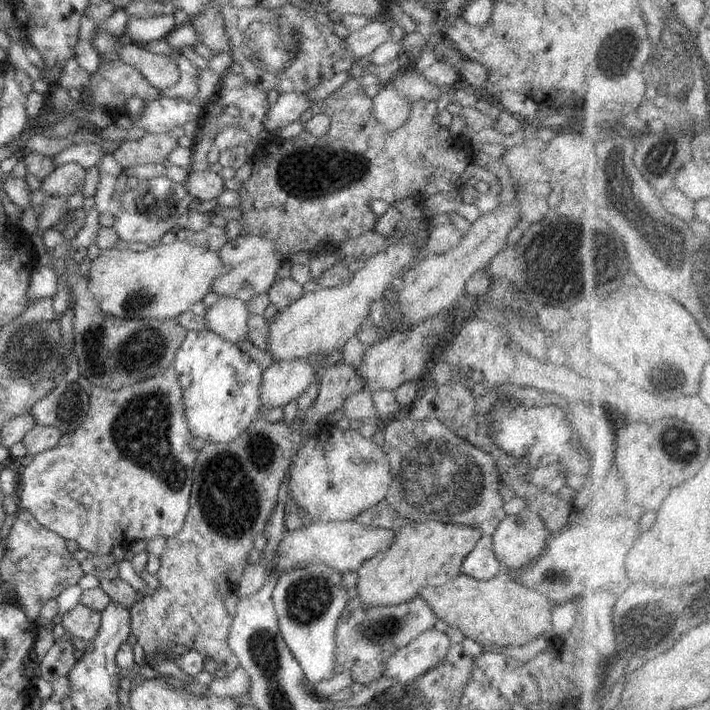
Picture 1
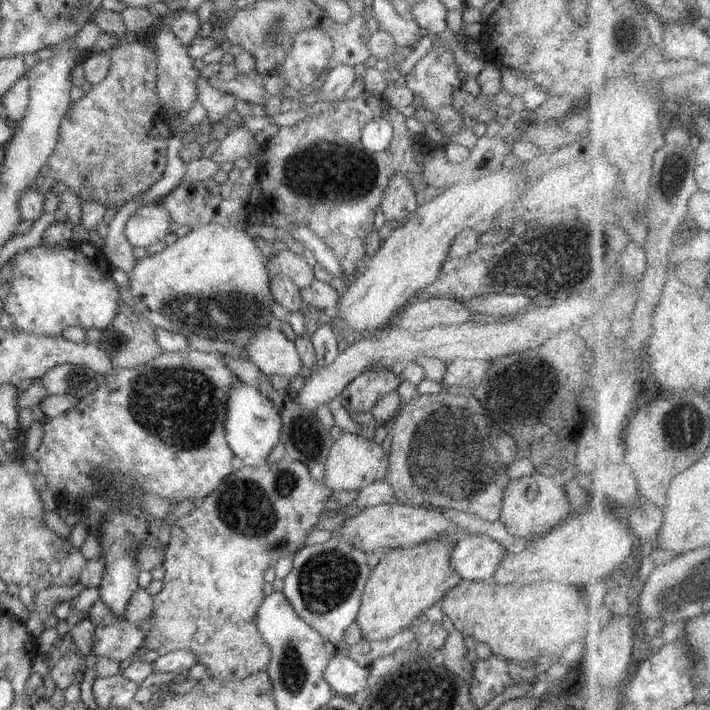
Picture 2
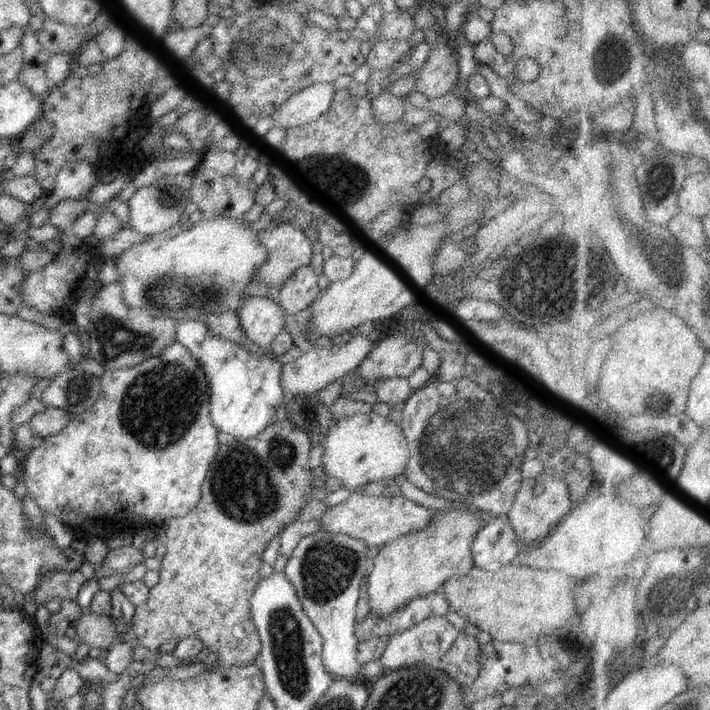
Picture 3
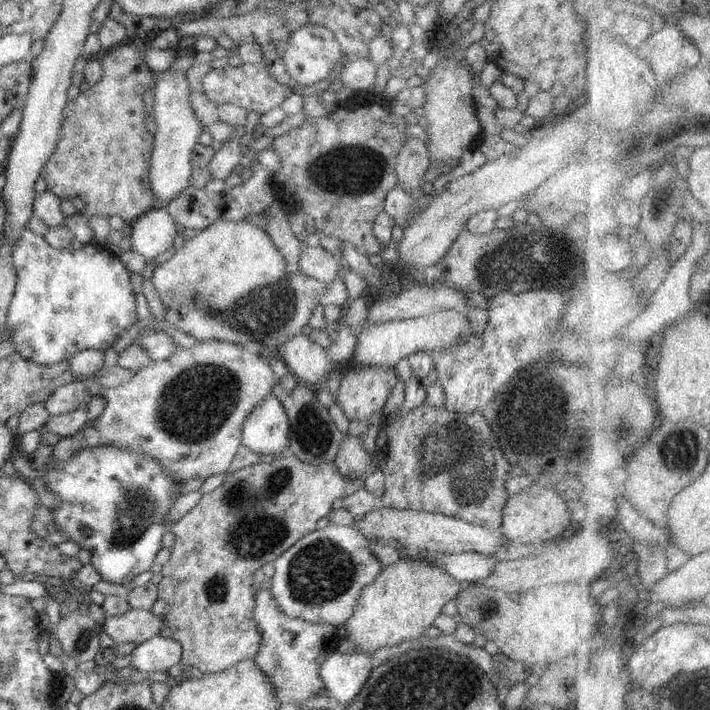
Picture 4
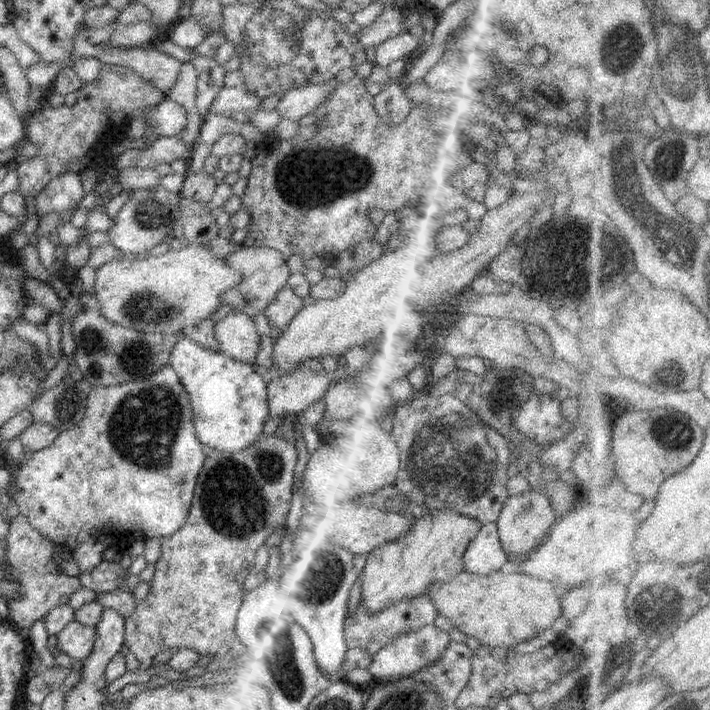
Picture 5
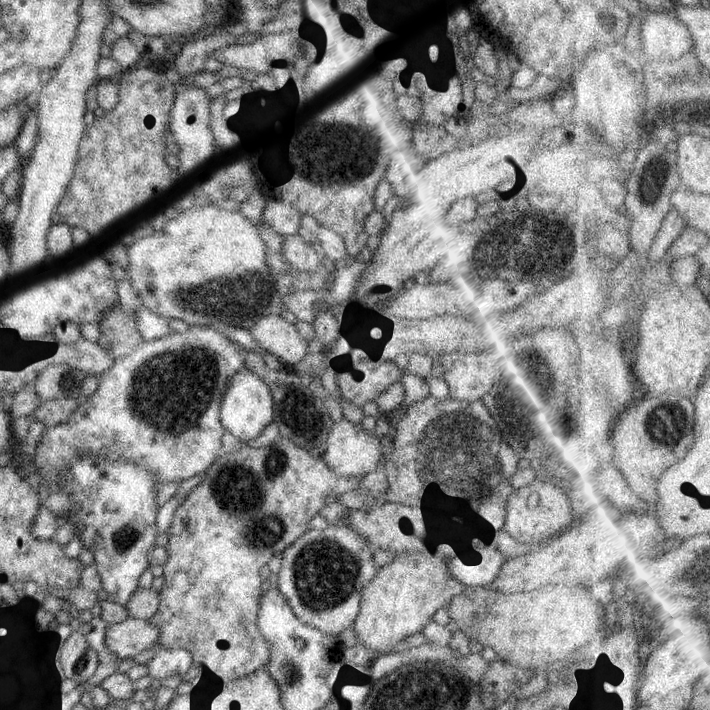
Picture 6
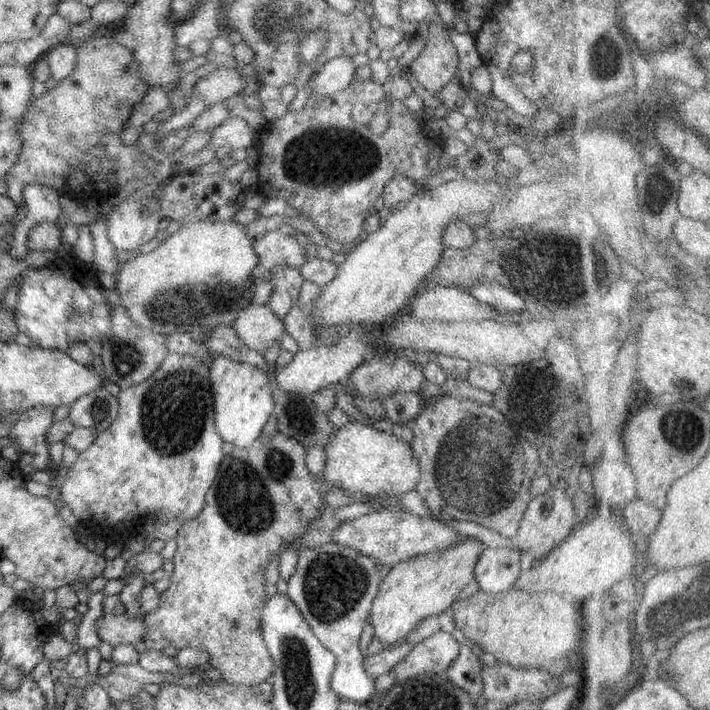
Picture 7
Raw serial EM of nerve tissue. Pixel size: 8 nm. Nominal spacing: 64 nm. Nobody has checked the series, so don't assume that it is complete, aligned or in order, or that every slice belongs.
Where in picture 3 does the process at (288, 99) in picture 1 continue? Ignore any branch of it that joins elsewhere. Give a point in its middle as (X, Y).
(309, 103)

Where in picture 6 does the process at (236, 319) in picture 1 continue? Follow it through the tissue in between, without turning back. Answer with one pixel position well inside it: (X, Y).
(274, 334)

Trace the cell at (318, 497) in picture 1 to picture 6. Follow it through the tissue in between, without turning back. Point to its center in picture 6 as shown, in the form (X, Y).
(351, 452)

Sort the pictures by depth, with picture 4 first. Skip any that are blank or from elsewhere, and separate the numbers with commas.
4, 6, 2, 7, 3, 5, 1

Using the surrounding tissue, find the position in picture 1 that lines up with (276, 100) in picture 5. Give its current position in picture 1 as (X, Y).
(278, 101)

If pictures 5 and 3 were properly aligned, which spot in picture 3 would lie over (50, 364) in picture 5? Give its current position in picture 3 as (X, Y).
(58, 351)

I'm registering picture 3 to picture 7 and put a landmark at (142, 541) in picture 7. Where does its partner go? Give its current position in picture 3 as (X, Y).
(129, 532)

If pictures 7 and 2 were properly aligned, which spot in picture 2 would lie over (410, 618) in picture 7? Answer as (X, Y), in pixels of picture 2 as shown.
(395, 611)

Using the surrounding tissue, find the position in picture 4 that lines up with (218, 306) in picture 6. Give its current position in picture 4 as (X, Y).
(233, 322)

